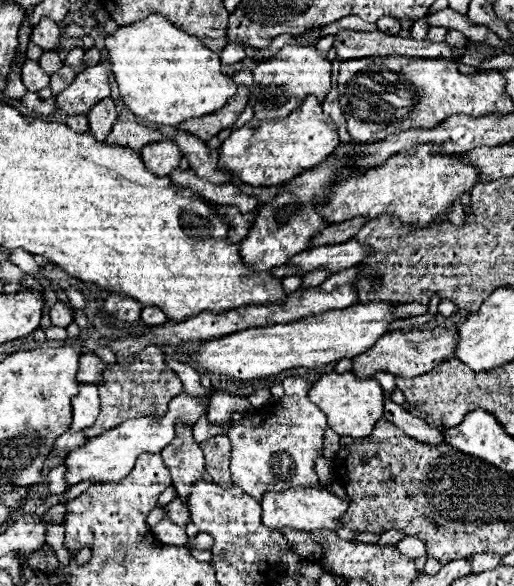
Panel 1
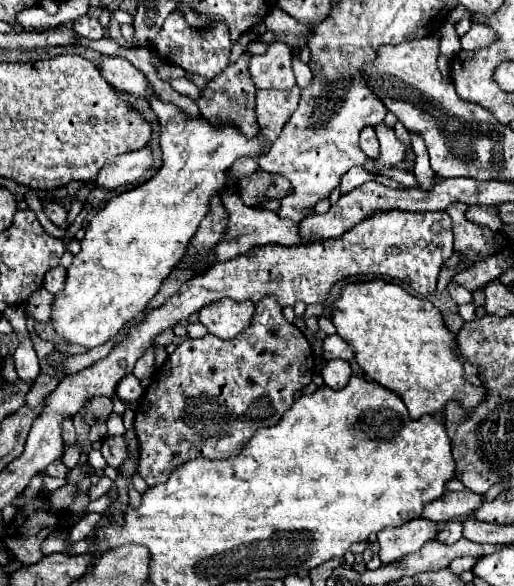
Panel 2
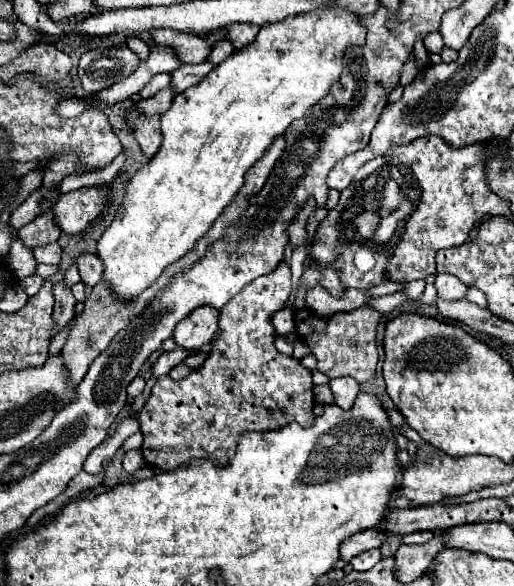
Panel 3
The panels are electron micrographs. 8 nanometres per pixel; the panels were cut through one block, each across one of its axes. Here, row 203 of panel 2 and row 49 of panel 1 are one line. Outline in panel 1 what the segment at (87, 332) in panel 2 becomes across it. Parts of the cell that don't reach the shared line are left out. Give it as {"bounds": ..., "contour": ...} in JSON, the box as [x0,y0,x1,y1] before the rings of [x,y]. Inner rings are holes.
{"bounds":[106,14,238,126],"contour":[[[152,14],[140,22],[118,28],[112,36],[106,38],[106,50],[108,50],[108,62],[112,64],[112,74],[116,78],[124,104],[136,116],[142,116],[144,120],[154,122],[154,124],[178,126],[190,118],[212,114],[224,108],[224,104],[236,94],[236,88],[238,88],[234,78],[222,72],[218,54],[208,50],[200,42],[200,38],[190,36],[184,30],[172,26],[160,14]]]}

